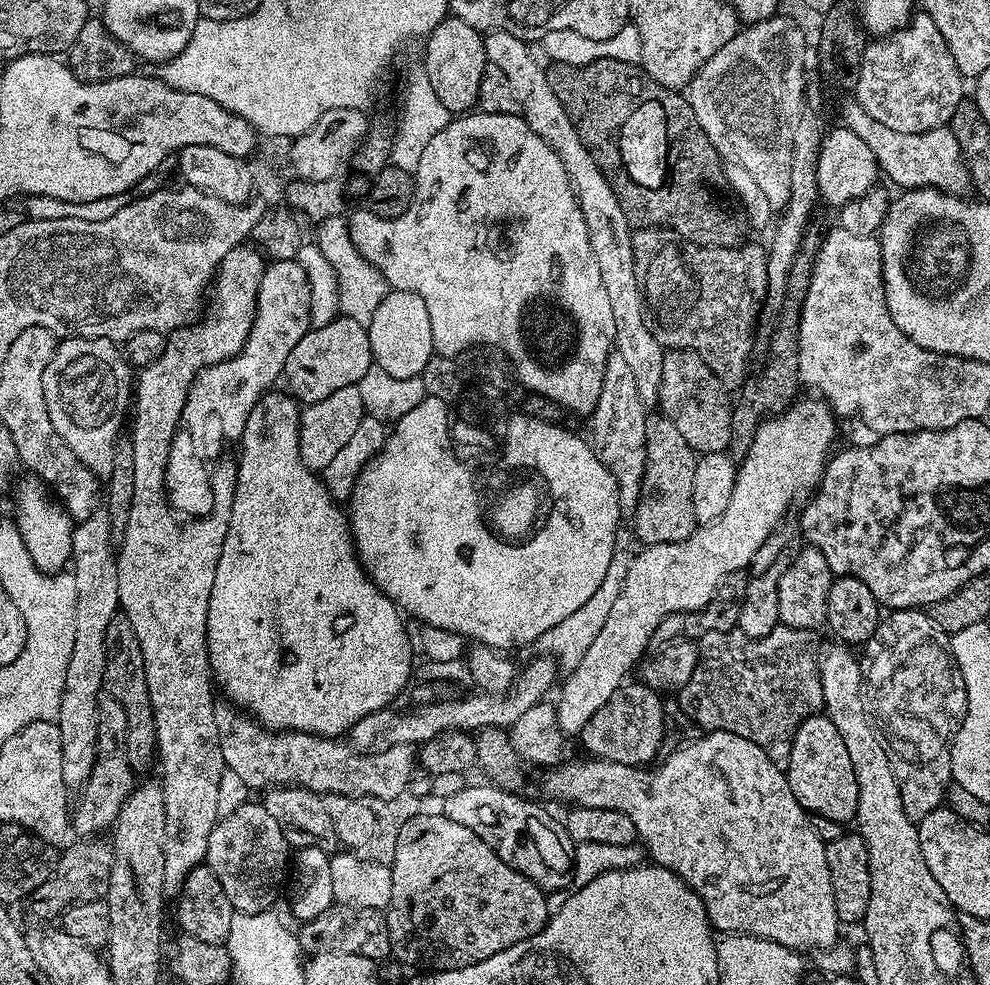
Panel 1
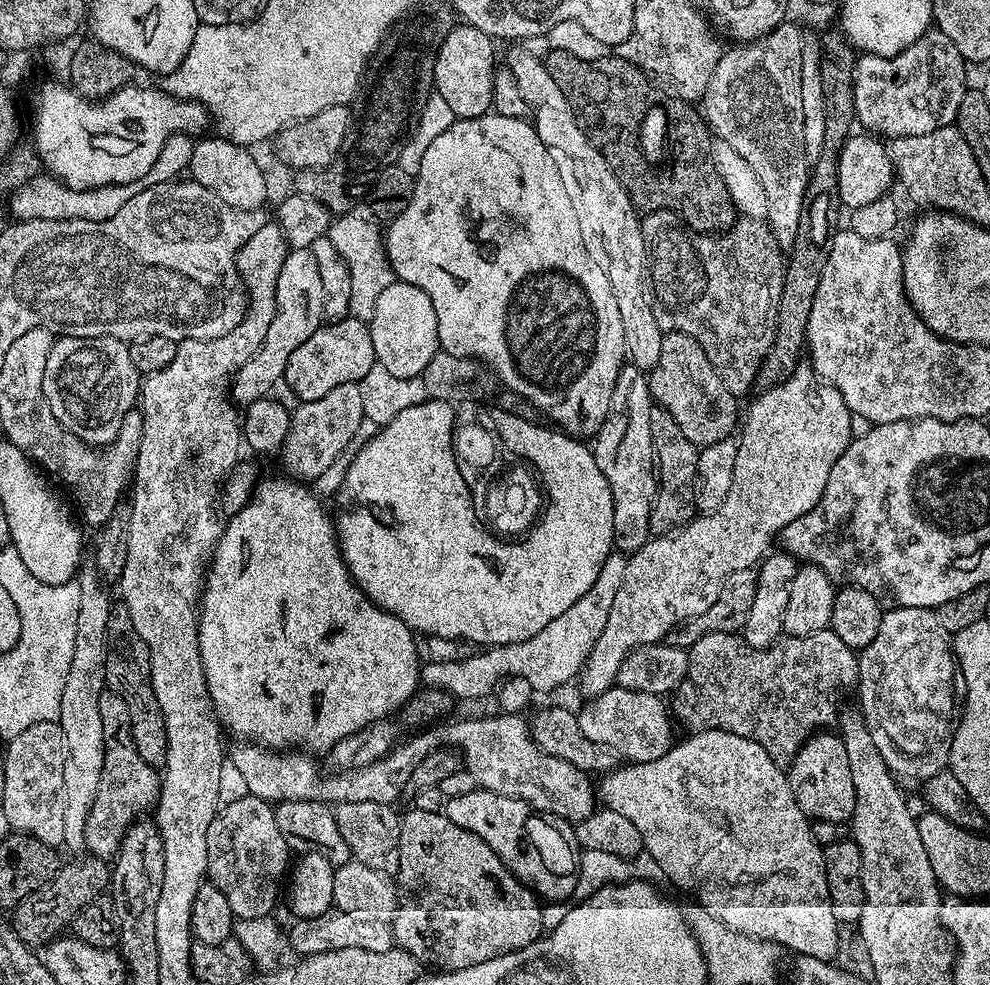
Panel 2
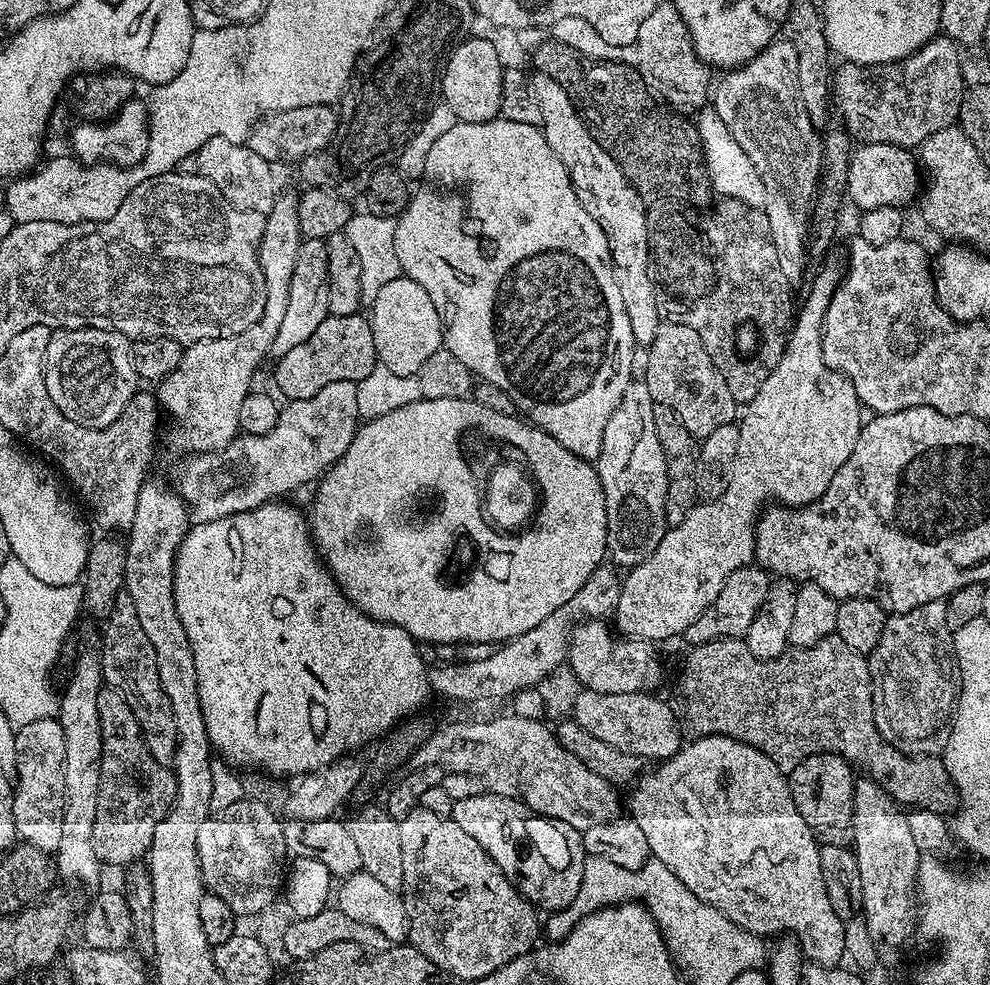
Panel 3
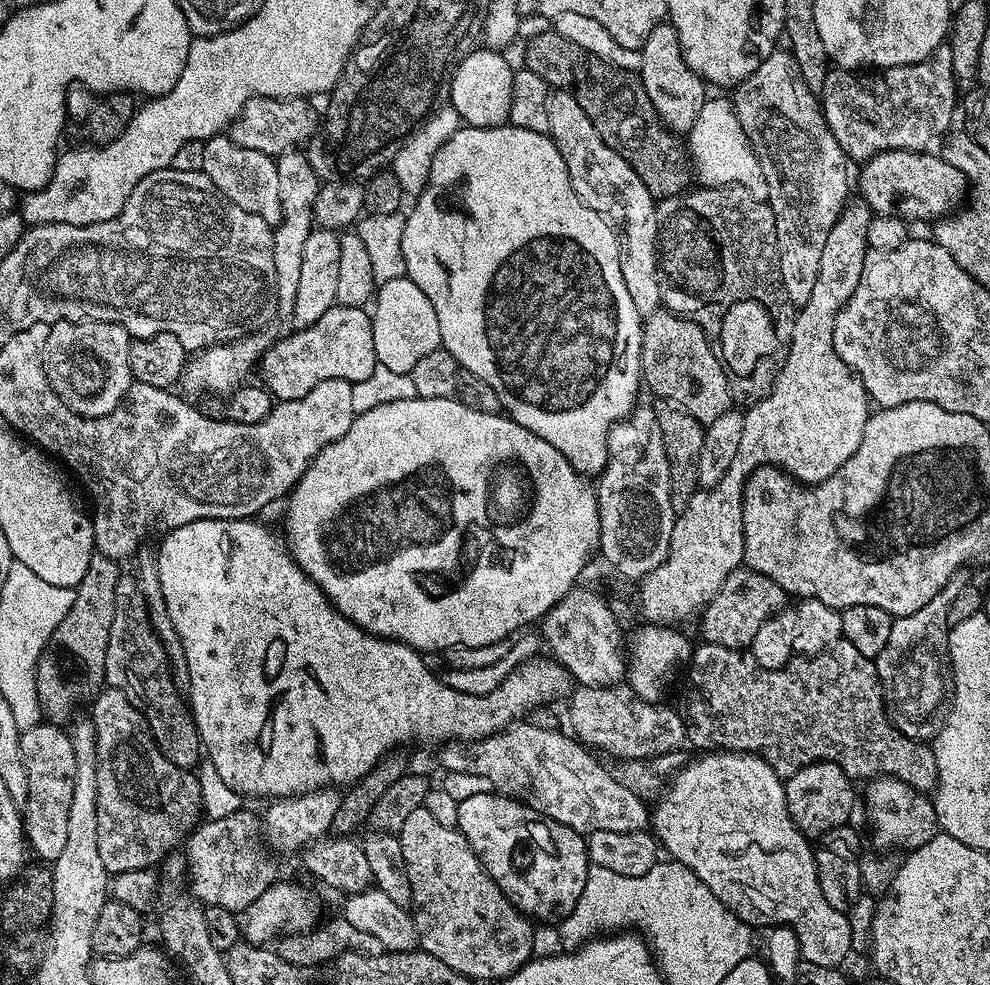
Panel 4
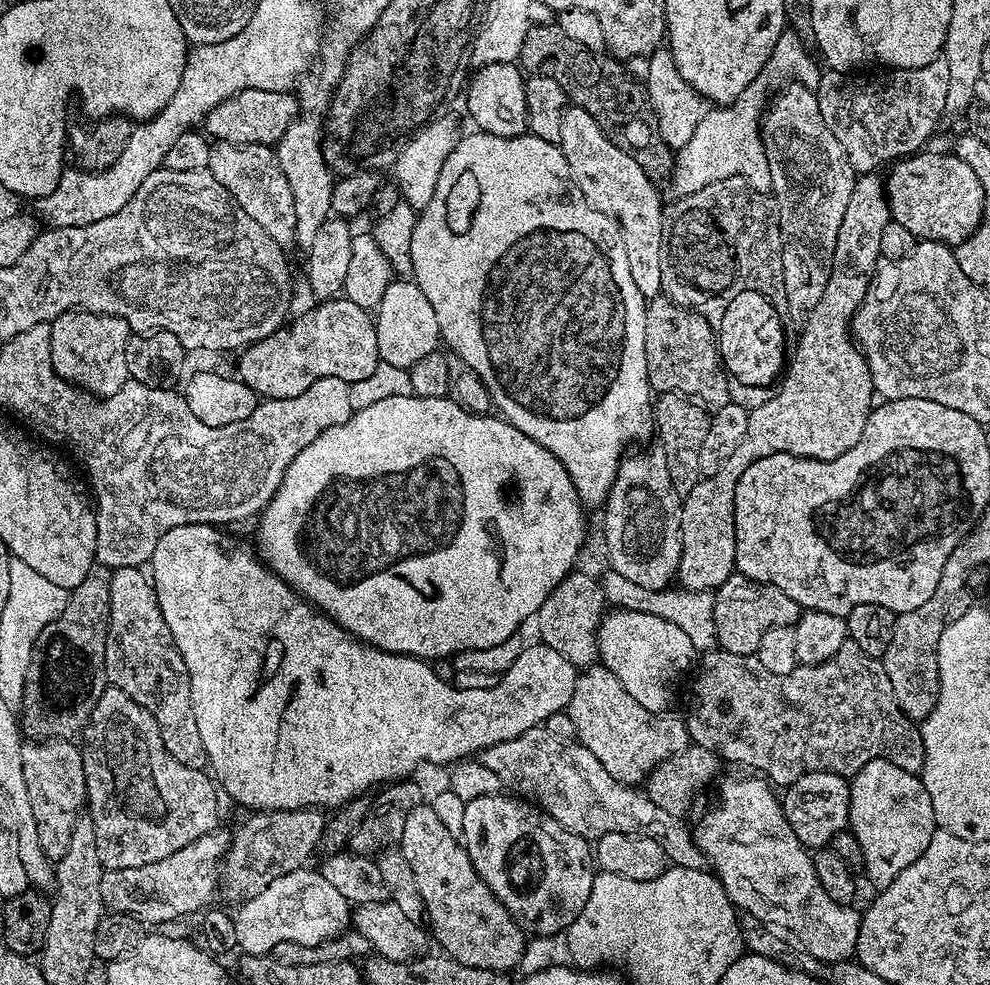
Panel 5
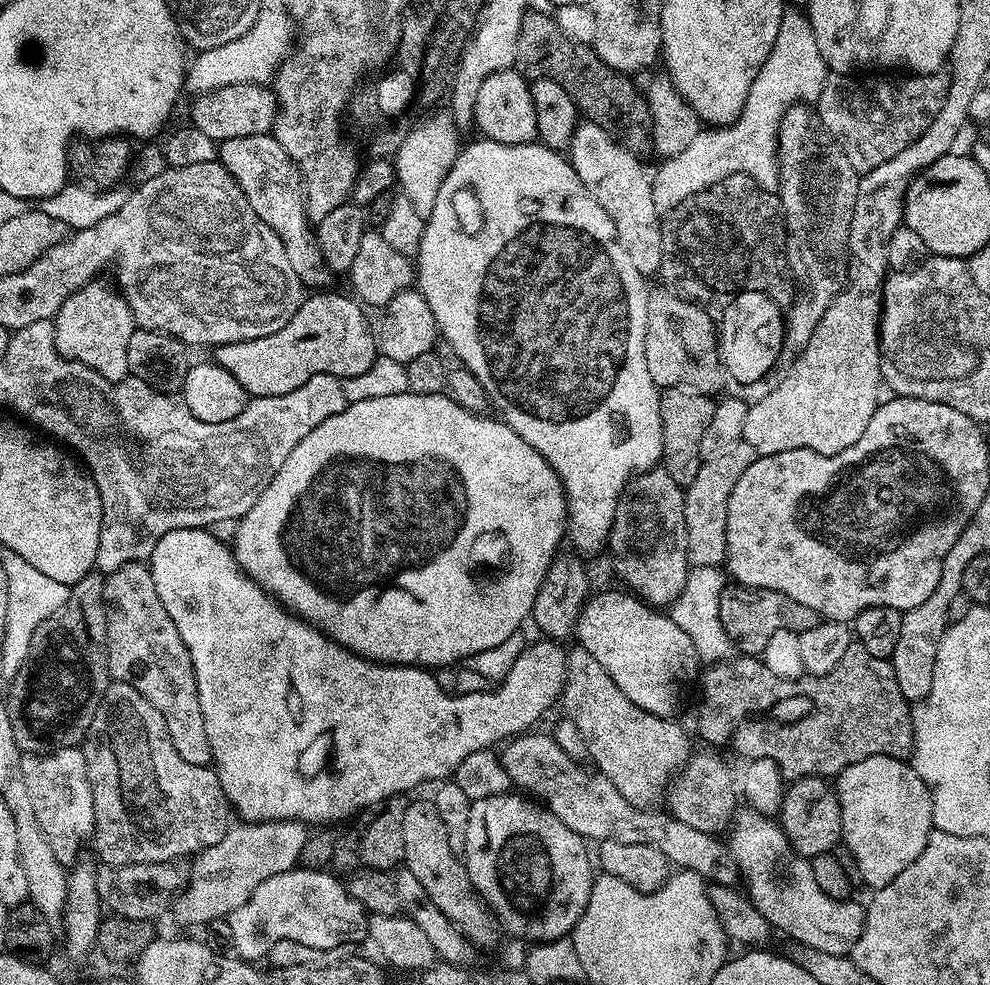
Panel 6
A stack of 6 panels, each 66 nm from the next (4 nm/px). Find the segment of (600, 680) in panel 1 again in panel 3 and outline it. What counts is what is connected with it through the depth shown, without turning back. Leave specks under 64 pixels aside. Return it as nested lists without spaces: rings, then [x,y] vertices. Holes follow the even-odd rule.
[[[836,264],[826,265],[813,278],[804,305],[801,308],[799,305],[790,324],[788,341],[784,344],[778,366],[770,370],[758,394],[743,405],[738,420],[738,454],[734,454],[734,466],[730,470],[726,490],[722,490],[720,497],[714,501],[696,503],[682,522],[669,527],[650,558],[627,569],[614,609],[614,628],[621,637],[657,642],[683,634],[690,622],[694,622],[694,618],[701,616],[715,602],[726,578],[730,578],[734,570],[747,568],[753,563],[756,521],[765,507],[764,500],[772,500],[768,502],[785,508],[803,508],[806,504],[813,504],[826,494],[826,486],[830,486],[834,474],[842,470],[842,462],[850,458],[862,427],[862,405],[852,383],[841,372],[829,368],[822,354],[824,315],[841,279],[842,268]]]

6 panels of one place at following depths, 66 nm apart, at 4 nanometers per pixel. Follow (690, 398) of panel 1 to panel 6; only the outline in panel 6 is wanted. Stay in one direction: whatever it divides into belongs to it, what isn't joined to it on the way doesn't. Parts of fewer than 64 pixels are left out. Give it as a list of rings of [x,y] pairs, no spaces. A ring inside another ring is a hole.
[[[653,287],[646,302],[646,370],[657,388],[692,388],[703,396],[725,391],[724,363],[716,345],[716,323],[695,300],[667,287]]]

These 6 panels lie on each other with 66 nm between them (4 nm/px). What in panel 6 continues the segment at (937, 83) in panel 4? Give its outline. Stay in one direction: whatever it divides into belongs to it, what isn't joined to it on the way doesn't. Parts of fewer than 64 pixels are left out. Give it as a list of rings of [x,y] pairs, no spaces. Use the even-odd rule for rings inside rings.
[[[932,72],[928,76],[896,74],[893,80],[887,80],[884,74],[869,76],[872,76],[869,80],[859,80],[861,77],[856,74],[829,74],[824,80],[822,94],[814,105],[824,129],[836,139],[836,144],[858,174],[874,170],[874,166],[882,166],[882,162],[890,162],[894,154],[906,150],[906,146],[921,136],[930,122],[934,122],[948,93],[948,76],[940,72]]]

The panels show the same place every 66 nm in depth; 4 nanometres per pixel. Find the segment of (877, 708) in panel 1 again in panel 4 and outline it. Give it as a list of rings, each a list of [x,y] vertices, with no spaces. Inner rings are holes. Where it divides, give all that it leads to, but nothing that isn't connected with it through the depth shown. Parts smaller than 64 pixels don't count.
[[[964,570],[955,572],[950,578],[950,582],[946,582],[946,586],[942,590],[938,590],[938,594],[934,594],[934,598],[930,598],[930,602],[926,602],[926,606],[922,606],[922,610],[914,610],[914,614],[909,616],[895,617],[890,626],[890,642],[886,642],[886,650],[882,650],[882,654],[874,657],[878,678],[880,679],[880,684],[884,687],[884,698],[891,712],[890,719],[903,736],[909,736],[915,740],[923,740],[925,742],[931,741],[942,730],[942,726],[948,717],[948,712],[952,708],[952,663],[948,653],[948,634],[950,631],[948,615],[950,614],[950,606],[954,603],[954,598],[958,598],[958,590],[962,590],[970,583],[970,576],[967,576],[966,572]]]

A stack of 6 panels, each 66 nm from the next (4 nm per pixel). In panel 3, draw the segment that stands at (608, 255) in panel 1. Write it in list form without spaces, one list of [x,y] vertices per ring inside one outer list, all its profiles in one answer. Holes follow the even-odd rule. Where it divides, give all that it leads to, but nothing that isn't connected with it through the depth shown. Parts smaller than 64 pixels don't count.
[[[536,72],[530,83],[538,102],[538,110],[542,110],[542,122],[538,127],[544,133],[550,150],[554,150],[554,154],[558,154],[558,158],[566,166],[578,194],[578,202],[582,202],[586,214],[595,218],[606,234],[614,278],[618,282],[618,291],[622,294],[622,303],[626,306],[636,343],[647,346],[657,333],[662,315],[654,310],[658,303],[658,293],[650,271],[645,197],[636,191],[626,174],[622,174],[618,162],[614,162],[614,158],[610,158],[610,154],[606,154],[606,150],[598,146],[598,142],[592,137],[592,131],[580,117],[580,109],[574,106],[566,90],[562,90],[562,86],[554,82],[554,78]]]

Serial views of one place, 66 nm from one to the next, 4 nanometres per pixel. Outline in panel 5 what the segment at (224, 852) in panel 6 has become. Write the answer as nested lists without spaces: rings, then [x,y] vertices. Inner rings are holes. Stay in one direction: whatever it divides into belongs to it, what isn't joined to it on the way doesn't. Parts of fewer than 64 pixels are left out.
[[[299,808],[298,810],[278,810],[277,812],[256,812],[240,829],[231,833],[228,841],[228,853],[224,855],[224,863],[220,865],[220,887],[222,896],[235,902],[243,902],[254,898],[254,894],[262,894],[274,878],[282,874],[290,874],[294,870],[305,867],[309,863],[312,852],[319,849],[322,830],[326,816],[318,808]]]

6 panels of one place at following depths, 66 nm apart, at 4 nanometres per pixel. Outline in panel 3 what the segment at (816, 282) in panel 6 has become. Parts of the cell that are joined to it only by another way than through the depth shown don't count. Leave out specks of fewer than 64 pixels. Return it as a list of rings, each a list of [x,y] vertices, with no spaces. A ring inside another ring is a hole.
[[[777,38],[773,40],[770,46],[766,46],[766,50],[759,52],[750,63],[743,64],[741,68],[725,71],[721,76],[724,77],[717,84],[715,81],[714,91],[710,96],[711,107],[715,108],[718,118],[722,118],[722,122],[730,130],[734,142],[738,142],[738,146],[742,146],[742,150],[746,150],[746,158],[750,158],[750,162],[754,162],[754,170],[758,170],[758,174],[762,178],[762,186],[766,186],[763,209],[770,222],[770,234],[774,238],[774,250],[778,250],[778,266],[782,266],[782,274],[788,279],[789,285],[796,286],[796,283],[804,276],[804,263],[809,263],[810,260],[807,245],[810,235],[810,217],[812,206],[816,202],[816,189],[820,186],[820,171],[824,161],[824,141],[821,133],[810,122],[810,118],[806,114],[806,106],[802,102],[802,94],[798,90],[798,50],[794,50],[791,40]]]

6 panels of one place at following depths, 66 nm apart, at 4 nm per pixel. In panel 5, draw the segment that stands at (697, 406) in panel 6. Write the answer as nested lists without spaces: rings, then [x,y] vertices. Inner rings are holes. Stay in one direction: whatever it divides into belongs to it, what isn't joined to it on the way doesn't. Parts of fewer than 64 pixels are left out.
[[[661,392],[652,406],[654,432],[660,440],[658,446],[666,454],[666,470],[670,470],[670,482],[674,490],[683,498],[698,486],[702,478],[698,454],[702,454],[702,442],[710,430],[712,421],[709,409],[683,392]]]

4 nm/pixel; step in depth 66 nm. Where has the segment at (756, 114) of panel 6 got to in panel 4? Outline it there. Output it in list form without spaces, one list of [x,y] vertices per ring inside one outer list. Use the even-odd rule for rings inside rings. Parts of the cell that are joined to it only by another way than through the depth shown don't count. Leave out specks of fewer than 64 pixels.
[[[704,103],[702,110],[698,110],[698,118],[692,131],[687,133],[686,148],[690,153],[695,179],[700,180],[701,185],[710,188],[744,188],[754,198],[767,200],[766,174],[762,174],[762,166],[758,162],[756,152],[746,138],[736,117],[735,107],[731,103]]]

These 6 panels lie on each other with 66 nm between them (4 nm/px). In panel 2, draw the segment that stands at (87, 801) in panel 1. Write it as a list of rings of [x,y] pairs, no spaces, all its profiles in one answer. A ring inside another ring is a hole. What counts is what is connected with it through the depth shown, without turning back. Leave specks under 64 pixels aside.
[[[106,690],[98,698],[98,710],[102,717],[102,738],[104,739],[104,761],[102,762],[102,782],[98,782],[98,794],[94,798],[94,806],[90,810],[90,818],[86,818],[85,849],[91,855],[101,858],[115,857],[120,850],[120,843],[128,833],[128,827],[145,815],[147,810],[155,809],[160,799],[161,773],[151,768],[142,758],[138,758],[138,750],[132,741],[132,727],[130,726],[130,710],[120,693]]]

